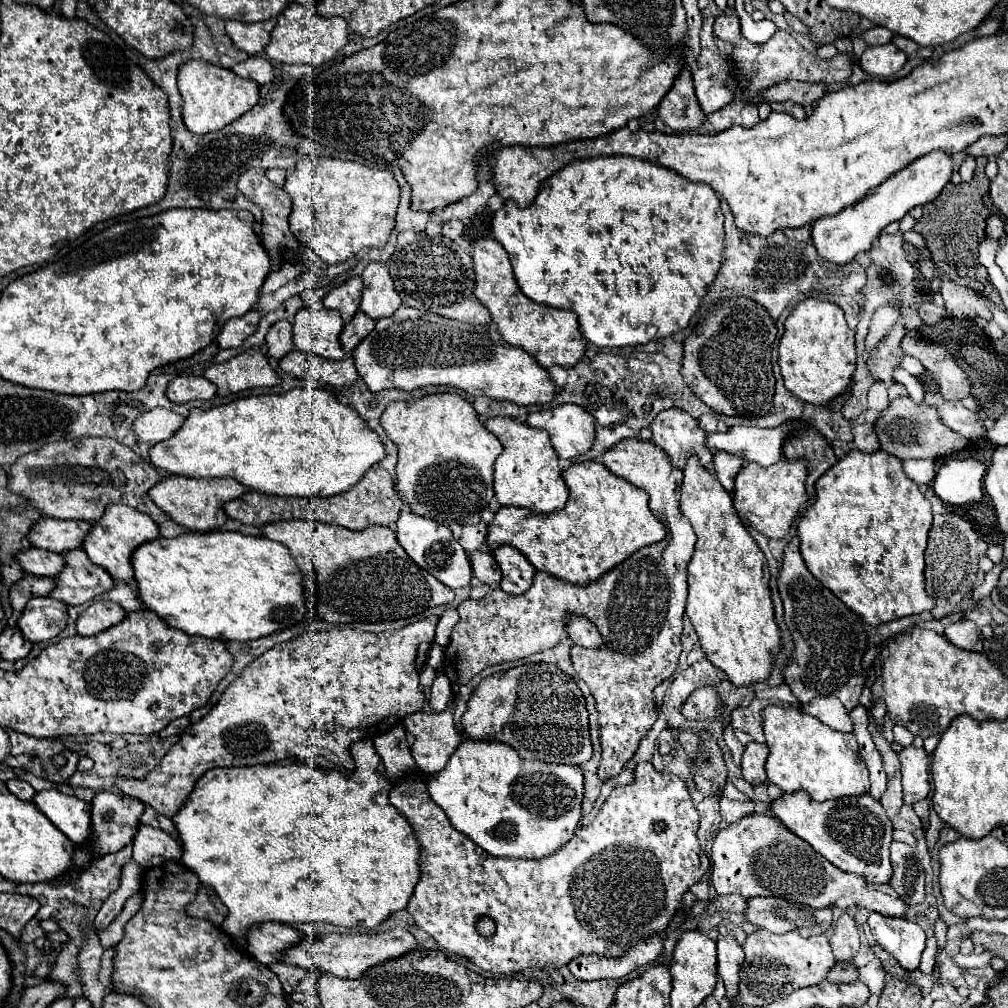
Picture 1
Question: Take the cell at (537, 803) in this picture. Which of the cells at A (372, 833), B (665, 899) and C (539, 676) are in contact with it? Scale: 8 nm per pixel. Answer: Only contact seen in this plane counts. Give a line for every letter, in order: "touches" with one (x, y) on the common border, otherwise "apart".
A: apart
B: touches (480, 845)
C: touches (519, 755)

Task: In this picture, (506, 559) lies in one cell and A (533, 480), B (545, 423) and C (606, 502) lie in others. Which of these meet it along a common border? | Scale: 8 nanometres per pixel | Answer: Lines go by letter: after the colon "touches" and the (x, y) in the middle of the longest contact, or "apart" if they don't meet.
A: apart
B: apart
C: touches (520, 551)

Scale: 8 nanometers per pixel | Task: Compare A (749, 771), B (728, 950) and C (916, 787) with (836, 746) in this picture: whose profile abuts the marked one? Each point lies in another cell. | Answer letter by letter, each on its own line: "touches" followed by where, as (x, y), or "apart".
A: touches (766, 760)
B: apart
C: apart

